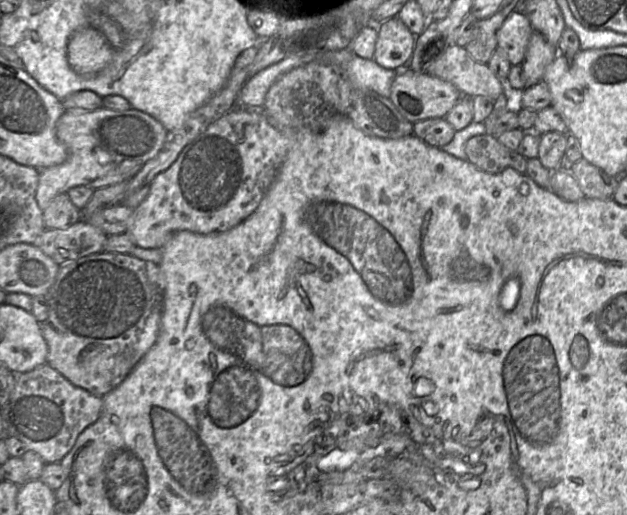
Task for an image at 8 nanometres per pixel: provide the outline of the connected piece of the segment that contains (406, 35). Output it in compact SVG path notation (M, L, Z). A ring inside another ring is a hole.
M397 17L377 26L377 40L373 59L383 68L404 70L412 57L416 36Z

